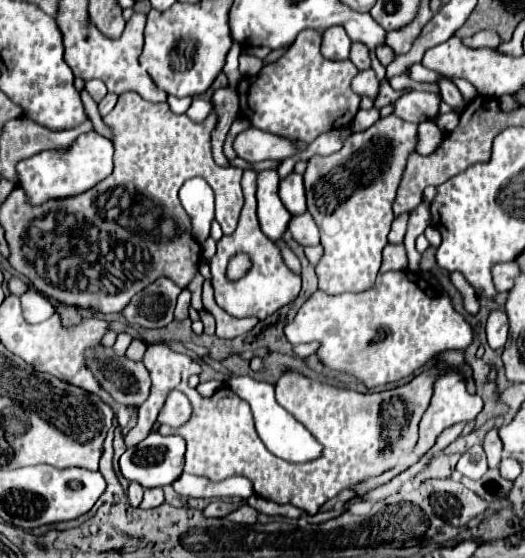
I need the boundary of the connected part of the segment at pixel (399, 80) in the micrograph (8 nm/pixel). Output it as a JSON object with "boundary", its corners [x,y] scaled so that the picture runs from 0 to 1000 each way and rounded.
{"boundary":[[[771,131],[745,138],[741,149],[745,149],[745,156],[752,163],[771,163],[771,159],[817,159],[817,163],[832,163],[836,159],[836,156],[829,156],[829,149],[794,149],[794,145],[783,145],[783,138],[775,138]]]}

